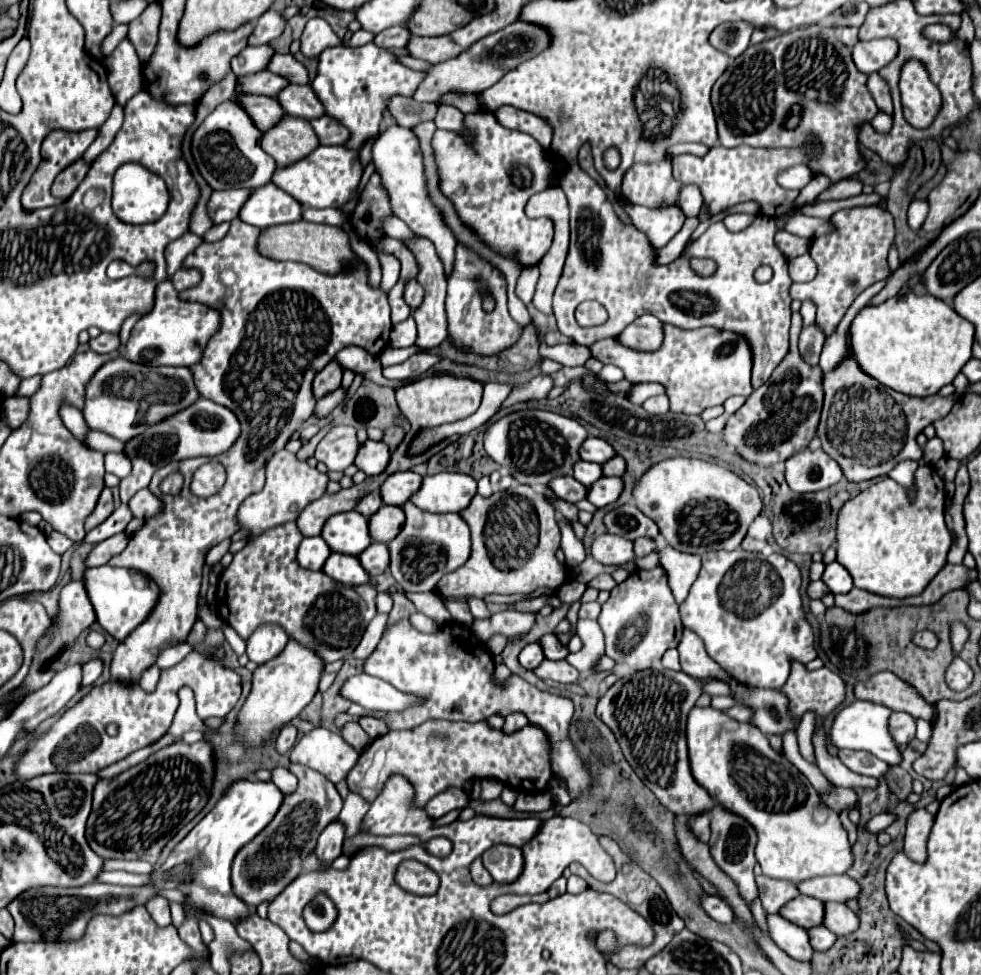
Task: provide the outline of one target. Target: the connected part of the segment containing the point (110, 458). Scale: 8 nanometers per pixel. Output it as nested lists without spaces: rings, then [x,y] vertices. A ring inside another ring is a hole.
[[[106,453],[106,471],[116,477],[128,477],[132,473],[132,461],[124,453]]]

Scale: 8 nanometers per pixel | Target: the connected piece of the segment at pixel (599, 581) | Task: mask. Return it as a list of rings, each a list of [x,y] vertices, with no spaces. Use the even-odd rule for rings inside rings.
[[[598,575],[598,577],[594,577],[590,583],[588,583],[590,587],[596,587],[596,589],[606,589],[606,591],[612,591],[614,589],[614,585],[616,585],[616,581],[612,579],[612,575]]]

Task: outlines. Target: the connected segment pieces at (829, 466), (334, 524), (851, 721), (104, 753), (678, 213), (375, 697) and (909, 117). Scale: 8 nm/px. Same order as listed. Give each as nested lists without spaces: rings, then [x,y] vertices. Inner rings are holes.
[[[822,449],[800,451],[786,461],[786,483],[794,493],[812,493],[828,489],[842,479],[838,463]]]
[[[358,511],[332,515],[322,529],[322,537],[332,551],[348,555],[360,555],[372,543],[368,533],[368,519]]]
[[[854,701],[852,705],[848,705],[836,713],[832,733],[830,733],[832,743],[838,749],[864,749],[890,765],[900,765],[902,751],[898,749],[896,741],[892,739],[890,731],[888,731],[890,715],[892,715],[892,711],[888,711],[888,707],[884,707],[884,705],[876,705],[870,701]]]
[[[192,651],[190,655],[184,657],[184,661],[180,661],[178,665],[174,665],[172,669],[166,669],[160,673],[160,681],[154,693],[144,693],[140,687],[126,687],[120,683],[104,683],[102,687],[94,687],[84,699],[80,699],[72,709],[68,709],[54,725],[50,731],[46,731],[34,745],[32,749],[28,749],[18,761],[16,761],[16,775],[20,779],[32,779],[44,773],[56,773],[56,771],[64,771],[64,773],[98,773],[100,769],[124,759],[126,755],[134,753],[140,747],[148,747],[152,743],[156,743],[162,735],[166,735],[172,717],[176,713],[178,707],[178,689],[180,687],[190,687],[196,695],[196,711],[200,719],[208,719],[208,717],[226,717],[230,713],[230,709],[236,705],[240,693],[242,693],[242,685],[240,685],[240,677],[232,671],[226,669],[224,665],[220,665],[218,661],[208,659],[206,655]],[[114,723],[118,725],[118,735],[110,737],[106,733],[106,727]]]
[[[624,201],[622,207],[630,215],[632,223],[636,223],[636,227],[648,235],[648,239],[652,241],[652,245],[656,249],[664,247],[680,231],[680,227],[686,219],[678,205],[642,207],[642,205]]]
[[[366,673],[350,677],[342,687],[342,695],[362,705],[364,709],[378,709],[378,711],[404,711],[404,707],[420,703],[416,695],[396,691],[390,683]]]
[[[906,59],[900,71],[904,117],[914,127],[928,127],[940,109],[940,93],[930,85],[928,73],[918,59]]]

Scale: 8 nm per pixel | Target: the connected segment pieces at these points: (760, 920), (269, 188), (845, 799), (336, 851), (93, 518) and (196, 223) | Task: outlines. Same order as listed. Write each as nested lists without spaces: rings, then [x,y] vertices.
[[[756,898],[752,905],[751,905],[751,911],[754,915],[754,918],[756,919],[756,923],[758,927],[762,927],[766,933],[768,933],[768,929],[766,929],[766,913],[762,907],[761,901],[759,898]]]
[[[268,183],[252,191],[238,217],[256,227],[272,227],[300,221],[302,207],[296,203],[296,199],[292,199],[292,195],[280,191],[280,187],[274,183]]]
[[[836,787],[834,793],[830,793],[830,795],[822,795],[822,801],[824,801],[830,809],[834,809],[836,813],[840,813],[844,807],[856,803],[856,799],[858,799],[858,797],[856,797],[856,793],[854,793],[852,789],[840,789],[840,787]]]
[[[332,821],[318,837],[316,855],[324,863],[324,869],[342,853],[342,841],[344,841],[344,825],[340,821]]]
[[[108,487],[102,489],[100,493],[100,499],[92,511],[92,515],[88,515],[88,521],[84,521],[84,529],[86,533],[92,531],[94,527],[98,527],[102,521],[106,521],[114,511],[114,503],[112,503],[112,491]]]
[[[202,181],[200,189],[202,189],[202,195],[200,195],[200,201],[192,213],[190,231],[194,231],[196,235],[202,237],[214,223],[212,223],[212,219],[208,219],[208,195],[212,195],[212,187],[206,181]]]

